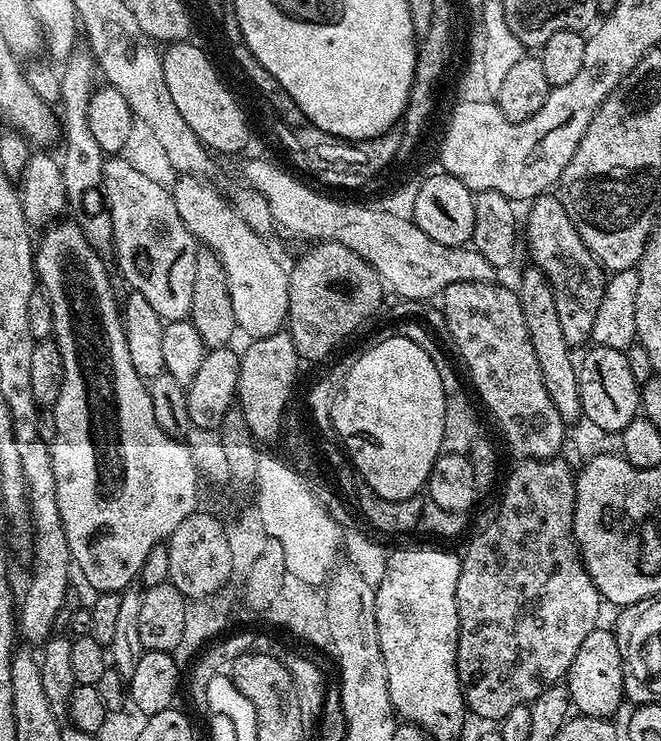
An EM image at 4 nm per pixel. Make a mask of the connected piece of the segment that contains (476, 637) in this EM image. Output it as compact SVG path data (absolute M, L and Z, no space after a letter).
M521 459L520 465L509 474L508 481L504 484L504 497L500 500L500 509L497 510L496 517L469 542L468 549L460 556L460 573L456 587L456 605L458 606L456 669L458 670L460 687L464 689L464 703L467 711L495 722L506 718L506 714L510 714L510 710L514 710L514 706L531 705L532 700L538 698L538 694L542 694L542 690L561 683L568 675L570 662L574 662L574 654L578 654L578 646L582 646L582 642L601 623L600 604L602 605L602 597L594 586L590 574L584 568L584 562L580 558L580 548L576 544L576 535L574 534L574 502L576 501L574 468L572 472L571 466L560 459Z

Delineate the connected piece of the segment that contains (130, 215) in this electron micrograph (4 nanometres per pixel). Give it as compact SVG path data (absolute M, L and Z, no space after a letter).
M120 154L105 159L102 182L104 202L112 219L114 260L120 263L127 287L140 292L165 322L189 319L198 241L186 230L171 191L134 170Z

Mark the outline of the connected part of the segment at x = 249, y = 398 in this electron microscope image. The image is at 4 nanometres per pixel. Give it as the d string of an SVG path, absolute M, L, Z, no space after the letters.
M287 330L275 332L261 340L252 340L249 345L248 349L240 352L236 387L238 407L242 414L246 414L246 426L250 426L257 442L275 441L282 431L282 421L286 416L284 407L292 396L292 387L296 384L302 361L294 346L294 338Z

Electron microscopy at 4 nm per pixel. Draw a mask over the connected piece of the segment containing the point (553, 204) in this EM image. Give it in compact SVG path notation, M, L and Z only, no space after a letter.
M545 194L531 201L528 212L528 232L532 235L532 241L528 248L536 255L535 263L546 274L546 278L552 283L554 290L554 302L558 306L558 322L562 322L562 334L569 346L576 344L587 345L592 338L594 317L598 314L598 306L602 303L602 294L606 283L605 269L594 258L594 254L582 242L578 230L574 230L574 222L566 214L559 195Z

